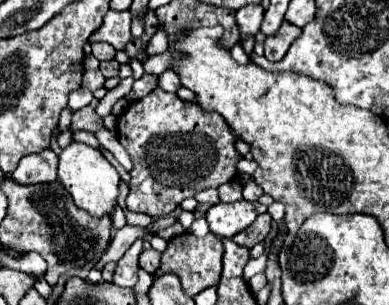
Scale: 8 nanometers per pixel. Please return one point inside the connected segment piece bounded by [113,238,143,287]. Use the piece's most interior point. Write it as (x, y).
(125, 275)

